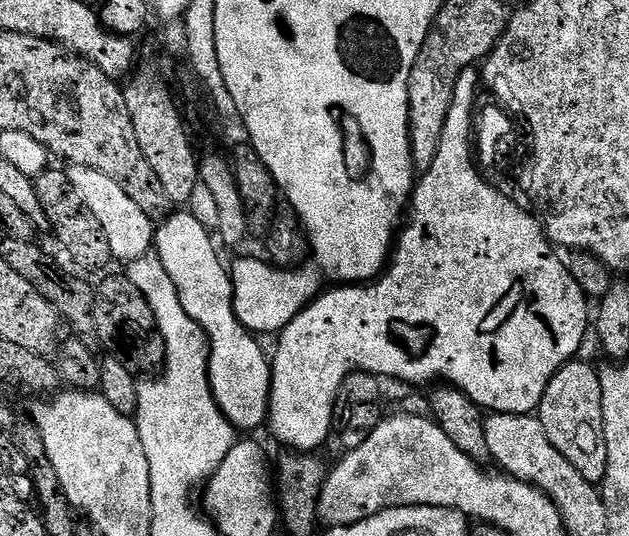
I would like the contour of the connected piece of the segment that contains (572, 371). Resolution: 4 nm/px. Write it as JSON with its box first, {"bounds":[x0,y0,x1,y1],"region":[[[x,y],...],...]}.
{"bounds":[538,358,606,486],"region":[[[573,358],[562,365],[550,378],[546,394],[538,409],[538,418],[546,438],[554,442],[554,450],[586,478],[586,482],[600,486],[606,474],[606,434],[602,430],[602,382],[597,365]]]}

